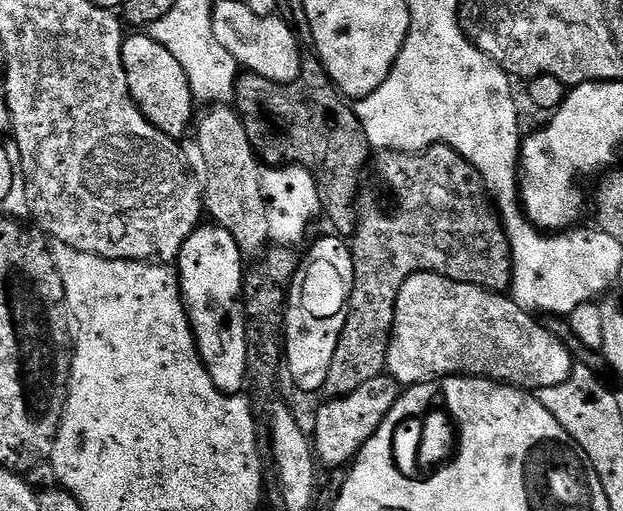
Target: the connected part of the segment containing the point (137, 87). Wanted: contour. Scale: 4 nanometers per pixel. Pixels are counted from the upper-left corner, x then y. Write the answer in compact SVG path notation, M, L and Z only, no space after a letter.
M132 34L122 46L122 66L126 70L126 82L134 102L140 107L140 113L151 122L162 134L171 140L183 141L188 127L193 127L192 107L194 101L190 82L186 78L186 70L174 59L174 54L162 46L162 42L154 42L147 34Z

